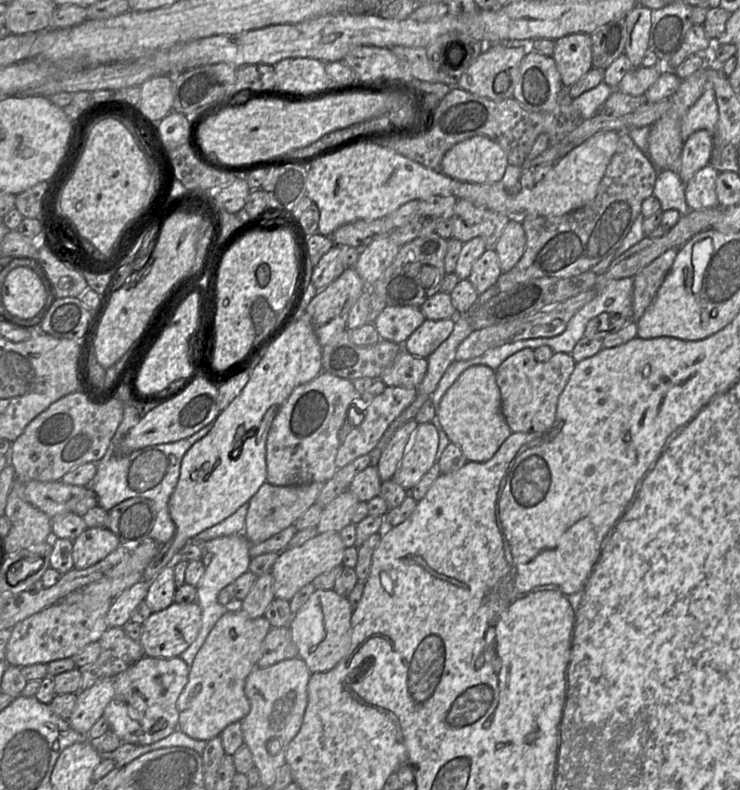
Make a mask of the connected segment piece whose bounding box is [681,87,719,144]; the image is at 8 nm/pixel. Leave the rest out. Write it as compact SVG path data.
M707 87L701 97L688 110L681 124L681 137L684 142L698 130L713 133L718 122L719 112L716 95L711 87Z

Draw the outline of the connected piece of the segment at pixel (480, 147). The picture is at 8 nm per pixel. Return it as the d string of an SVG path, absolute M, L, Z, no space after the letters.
M477 135L448 150L439 170L462 182L488 184L501 182L508 165L507 155L500 145Z

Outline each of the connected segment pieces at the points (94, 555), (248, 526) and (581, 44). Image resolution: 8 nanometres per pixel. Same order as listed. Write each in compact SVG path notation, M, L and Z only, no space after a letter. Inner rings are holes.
M87 528L73 541L74 568L96 564L120 545L118 537L107 528Z
M265 482L248 502L243 536L250 544L257 544L293 525L308 508L316 503L323 486L322 482L291 486L273 486Z
M575 33L555 41L552 55L562 85L570 87L592 68L592 44L589 34Z

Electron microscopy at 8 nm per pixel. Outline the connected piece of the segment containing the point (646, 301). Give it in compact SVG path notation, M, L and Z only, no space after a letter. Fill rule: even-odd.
M679 249L661 254L633 277L633 316L637 322L654 300L657 291L670 271Z

